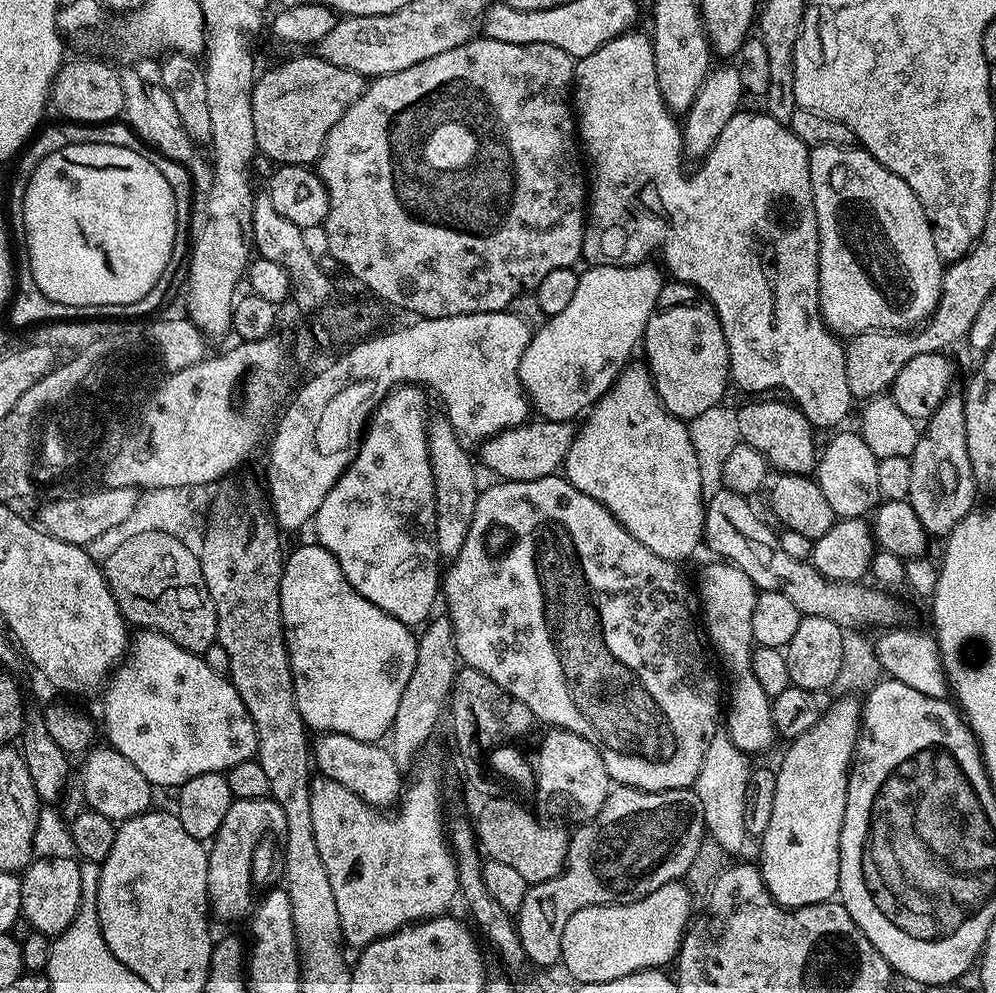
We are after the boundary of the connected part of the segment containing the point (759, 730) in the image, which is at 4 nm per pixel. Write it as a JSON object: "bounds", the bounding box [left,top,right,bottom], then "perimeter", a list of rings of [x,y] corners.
{"bounds":[698,563,778,754],"perimeter":[[[715,563],[706,565],[700,572],[698,608],[702,613],[702,628],[706,633],[707,643],[714,652],[716,650],[720,655],[725,670],[732,675],[732,685],[729,688],[727,685],[726,688],[726,735],[734,742],[734,746],[738,746],[738,750],[742,750],[746,754],[764,752],[775,740],[778,740],[778,733],[772,721],[771,699],[762,690],[758,678],[754,678],[752,669],[752,649],[754,647],[752,623],[754,622],[754,602],[758,595],[758,589],[752,585],[750,578],[746,578],[746,574],[742,574],[742,570],[738,570],[738,566],[730,563]]]}

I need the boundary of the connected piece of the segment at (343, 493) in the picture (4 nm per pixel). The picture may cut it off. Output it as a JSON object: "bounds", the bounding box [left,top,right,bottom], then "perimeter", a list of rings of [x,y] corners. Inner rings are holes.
{"bounds":[314,384,442,626],"perimeter":[[[405,384],[393,388],[389,392],[388,397],[372,413],[372,419],[369,420],[368,426],[364,430],[360,449],[356,451],[355,458],[350,462],[348,469],[338,478],[338,482],[334,482],[330,494],[326,494],[326,498],[322,498],[322,506],[318,506],[314,517],[315,539],[323,548],[330,550],[330,554],[334,554],[334,558],[338,558],[338,566],[342,566],[342,574],[346,574],[350,586],[354,586],[354,590],[358,594],[362,594],[362,598],[374,602],[374,606],[386,610],[386,614],[398,618],[398,622],[409,626],[423,625],[433,615],[432,607],[435,606],[436,600],[438,604],[438,593],[442,588],[442,568],[439,568],[441,565],[438,563],[436,554],[436,491],[434,490],[434,474],[428,453],[430,413],[428,413],[428,400],[424,394],[426,394],[425,389],[415,384]]]}

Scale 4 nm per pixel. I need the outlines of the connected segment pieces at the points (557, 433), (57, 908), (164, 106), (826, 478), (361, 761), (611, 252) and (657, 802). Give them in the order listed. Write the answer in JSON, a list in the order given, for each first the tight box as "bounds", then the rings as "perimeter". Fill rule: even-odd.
[{"bounds":[478,418,577,480],"perimeter":[[[532,418],[517,428],[507,428],[484,441],[478,449],[479,463],[484,463],[496,475],[493,477],[500,480],[537,480],[554,476],[561,471],[577,431],[577,425],[571,420]]]},{"bounds":[20,858,82,938],"perimeter":[[[40,858],[33,859],[31,864],[24,868],[20,876],[22,886],[22,915],[30,922],[32,931],[41,932],[43,936],[55,938],[63,934],[66,926],[74,920],[74,914],[78,914],[80,905],[80,895],[82,894],[82,884],[80,882],[80,864],[73,858]]]},{"bounds":[120,72,196,165],"perimeter":[[[120,72],[122,82],[122,98],[124,99],[123,119],[132,131],[140,135],[141,141],[145,145],[149,144],[150,149],[165,156],[168,159],[176,160],[180,164],[191,165],[191,160],[195,158],[196,152],[194,142],[186,134],[182,126],[182,118],[178,118],[178,110],[174,107],[174,101],[170,99],[170,94],[159,82],[147,80],[140,72]]]},{"bounds":[817,431,881,519],"perimeter":[[[857,431],[840,433],[820,456],[822,477],[817,484],[825,495],[830,508],[839,519],[861,519],[869,515],[881,499],[878,490],[878,459],[866,446],[865,440]]]},{"bounds":[314,732,406,809],"perimeter":[[[325,732],[315,737],[314,768],[319,775],[358,794],[358,798],[365,800],[370,808],[391,809],[406,787],[406,780],[400,777],[402,767],[391,757],[383,743],[350,738],[337,732]]]},{"bounds":[574,30,854,429],"perimeter":[[[629,30],[624,35],[606,42],[606,46],[594,50],[594,54],[579,57],[574,64],[574,115],[578,121],[578,136],[582,141],[587,163],[590,165],[590,203],[586,208],[583,259],[585,261],[588,259],[589,265],[611,264],[631,268],[633,264],[645,263],[655,254],[656,248],[660,248],[660,256],[664,259],[663,267],[667,275],[673,281],[694,286],[716,307],[728,347],[730,380],[735,387],[737,384],[744,392],[756,392],[752,394],[768,394],[771,393],[768,392],[771,388],[781,388],[782,391],[789,392],[784,394],[790,397],[791,403],[802,410],[802,414],[806,414],[813,429],[832,428],[835,424],[842,423],[847,418],[852,404],[854,405],[854,397],[850,394],[850,385],[846,383],[845,345],[841,337],[825,324],[824,315],[820,313],[820,287],[818,286],[820,235],[812,193],[812,171],[808,157],[810,149],[792,133],[789,125],[778,122],[763,111],[752,113],[740,110],[736,116],[730,118],[730,122],[727,122],[726,128],[722,130],[713,148],[709,150],[707,156],[703,157],[701,164],[704,165],[688,176],[687,170],[684,169],[686,155],[682,128],[679,123],[675,124],[674,121],[668,120],[672,118],[658,90],[651,39],[645,33],[643,36],[636,31]],[[660,208],[668,215],[668,220],[660,220]]]},{"bounds":[514,787,706,968],"perimeter":[[[613,787],[596,817],[585,820],[575,831],[568,842],[563,872],[546,882],[531,885],[514,916],[522,950],[526,950],[535,967],[537,964],[548,968],[561,963],[562,930],[566,930],[566,922],[570,922],[570,917],[578,914],[578,910],[599,904],[629,904],[646,898],[646,894],[654,894],[660,886],[683,881],[690,870],[690,862],[694,862],[694,854],[698,854],[698,846],[706,839],[702,802],[698,802],[698,794],[692,788],[647,792],[641,788]]]}]

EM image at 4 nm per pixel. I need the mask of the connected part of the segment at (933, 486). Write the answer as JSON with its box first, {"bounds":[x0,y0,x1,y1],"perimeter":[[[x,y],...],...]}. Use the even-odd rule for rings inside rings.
{"bounds":[907,390,978,538],"perimeter":[[[952,390],[932,417],[923,421],[920,437],[910,457],[907,501],[914,506],[914,514],[918,514],[918,522],[922,522],[929,537],[936,538],[945,535],[944,520],[955,522],[962,519],[965,512],[973,511],[975,500],[978,500],[978,489],[970,466],[970,450],[966,450],[964,397],[959,391]]]}

